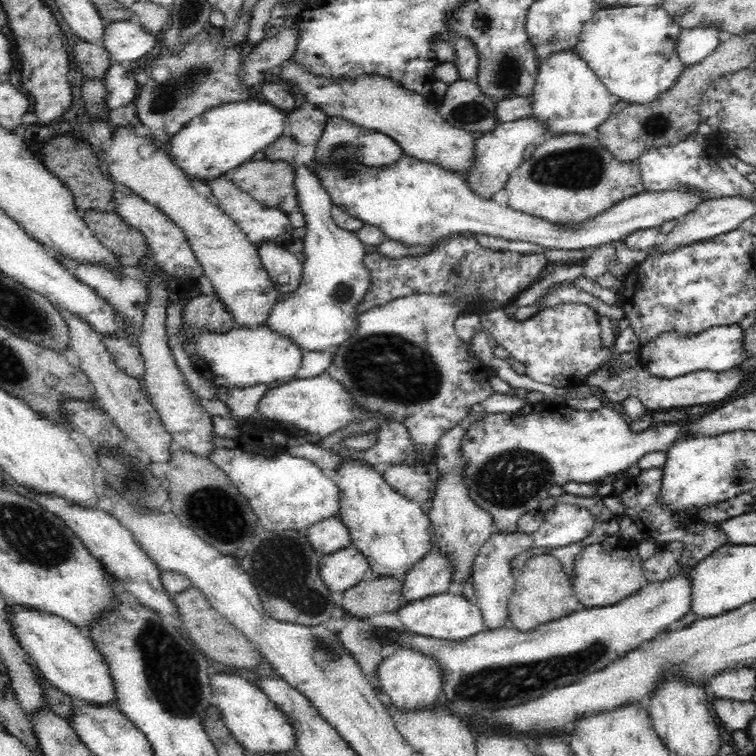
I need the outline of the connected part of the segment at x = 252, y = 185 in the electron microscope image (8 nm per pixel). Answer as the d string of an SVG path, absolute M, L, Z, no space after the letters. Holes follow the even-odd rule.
M282 159L247 160L233 171L224 173L232 184L238 186L244 192L247 192L257 202L268 207L274 207L284 212L286 215L292 212L300 211L300 203L298 200L298 189L296 189L296 164L293 161L284 161ZM284 170L284 174L282 174Z

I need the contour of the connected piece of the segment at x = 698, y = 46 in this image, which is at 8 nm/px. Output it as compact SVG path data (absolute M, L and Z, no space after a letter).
M700 25L683 28L678 36L676 51L686 66L699 63L710 56L716 46L720 44L720 31L718 25Z

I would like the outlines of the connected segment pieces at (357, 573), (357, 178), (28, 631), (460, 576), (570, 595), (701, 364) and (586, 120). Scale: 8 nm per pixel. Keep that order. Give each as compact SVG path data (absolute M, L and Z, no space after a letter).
M354 545L326 553L320 558L320 577L334 592L344 592L370 575L368 557Z
M404 152L393 163L382 166L366 165L350 157L341 161L312 159L307 168L321 181L332 205L343 208L354 218L376 225L388 239L412 246L439 243L460 233L474 233L552 250L593 250L604 244L624 242L632 234L662 226L670 220L678 222L706 201L702 191L692 185L663 191L642 191L623 198L606 212L582 224L565 225L512 210L498 202L480 201L471 193L458 171Z
M11 605L14 633L26 653L33 658L46 682L63 694L86 705L117 709L117 686L108 659L88 634L70 621L46 612L31 612Z
M476 403L471 406L466 416L457 422L456 426L438 438L435 444L436 448L432 452L433 463L438 469L438 482L435 486L435 497L432 508L430 508L429 521L431 527L434 528L436 541L440 543L440 549L446 551L448 557L452 559L452 565L454 565L454 580L452 582L456 584L464 584L468 578L471 580L473 560L478 554L479 548L494 532L492 529L493 516L470 497L470 488L464 479L466 478L464 470L468 468L470 459L464 455L462 442L470 426L486 416L488 416L488 411L484 409L484 405Z
M551 554L532 556L515 576L508 618L510 626L522 632L530 632L537 626L560 620L582 609L583 606L574 594L571 577L562 570L559 560Z
M728 323L710 327L698 337L680 337L680 334L670 332L661 336L639 352L639 362L658 378L674 378L697 370L714 370L722 372L746 362L750 358L745 346L744 330L738 323Z
M574 51L556 52L542 61L531 94L534 112L530 117L537 120L551 136L584 136L596 132L618 102Z

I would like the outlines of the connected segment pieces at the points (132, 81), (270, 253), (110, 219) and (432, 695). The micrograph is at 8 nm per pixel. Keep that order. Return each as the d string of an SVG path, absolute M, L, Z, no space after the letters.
M118 63L112 64L102 82L108 91L106 105L110 107L110 110L125 106L128 102L134 101L137 96L138 82L132 68L124 68L122 64Z
M260 242L257 246L263 268L280 294L293 291L300 286L303 264L294 253L276 242Z
M86 210L83 218L102 245L119 257L135 255L140 258L146 254L144 234L116 212Z
M400 645L396 652L382 661L381 666L378 666L377 679L381 690L389 696L394 705L403 710L418 710L426 705L435 704L445 686L444 669L440 661L430 653L422 653L408 645Z

